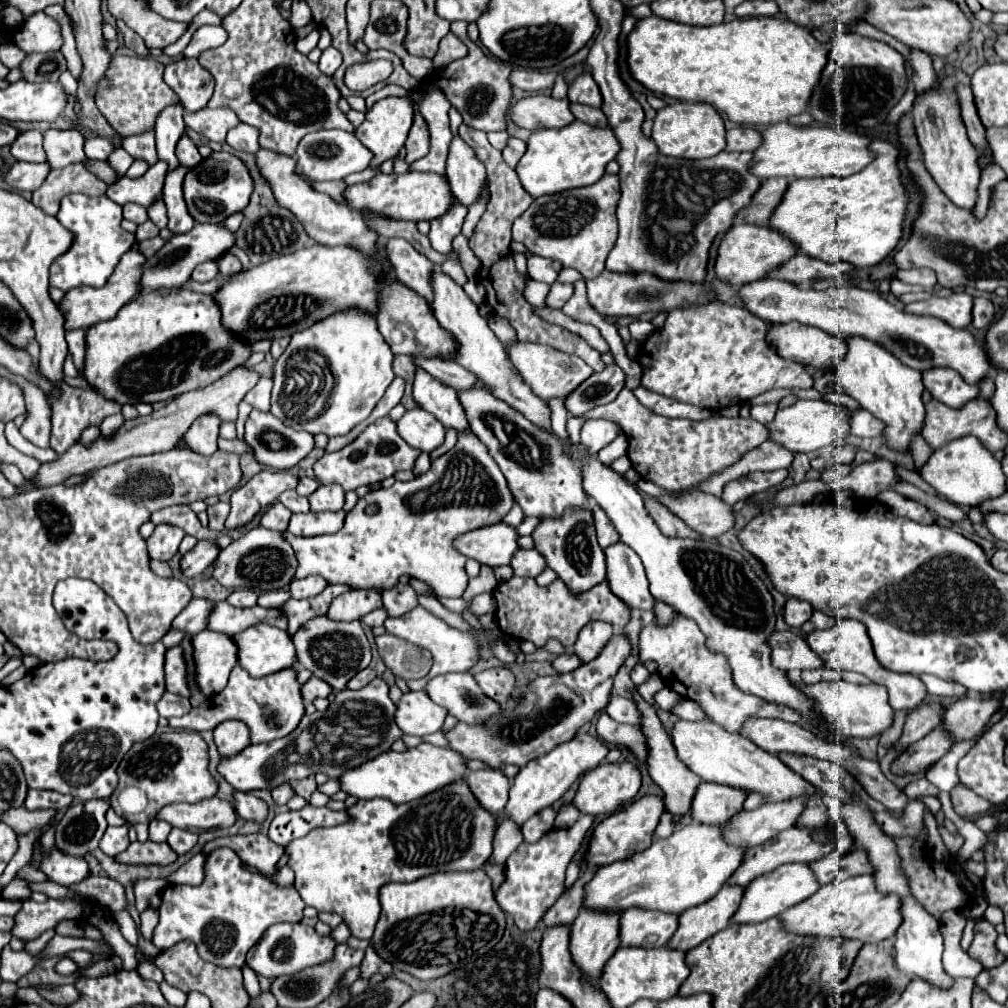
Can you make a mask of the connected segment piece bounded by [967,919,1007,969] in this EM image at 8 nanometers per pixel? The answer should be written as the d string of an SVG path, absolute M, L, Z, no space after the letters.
M981 919L977 925L975 925L975 939L969 947L969 957L979 961L985 969L989 967L997 967L1001 963L1005 963L1007 955L1001 955L995 947L995 941L997 941L997 933L993 929L993 925L987 921L987 919Z

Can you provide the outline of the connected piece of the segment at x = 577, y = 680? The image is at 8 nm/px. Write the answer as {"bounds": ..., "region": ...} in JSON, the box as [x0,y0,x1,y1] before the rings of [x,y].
{"bounds":[445,635,631,769],"region":[[[619,635],[613,637],[605,645],[601,655],[587,665],[581,665],[571,673],[533,679],[533,683],[527,685],[525,693],[513,697],[515,705],[511,707],[509,701],[503,711],[499,711],[497,715],[493,715],[493,719],[489,719],[489,723],[485,723],[485,727],[481,727],[481,723],[469,725],[459,721],[451,731],[445,733],[449,749],[461,753],[465,759],[479,759],[497,769],[503,769],[511,763],[523,767],[531,759],[549,753],[553,747],[573,739],[575,733],[585,723],[589,723],[597,711],[605,707],[611,695],[613,677],[629,651],[631,645],[627,637]]]}

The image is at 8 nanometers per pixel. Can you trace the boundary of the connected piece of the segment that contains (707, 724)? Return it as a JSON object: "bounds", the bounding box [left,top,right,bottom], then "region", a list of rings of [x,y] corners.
{"bounds":[669,719,831,831],"region":[[[679,719],[679,721],[675,721],[669,735],[673,739],[679,759],[693,773],[697,773],[703,781],[739,787],[739,789],[745,789],[751,793],[759,791],[767,797],[767,801],[785,801],[785,799],[793,799],[803,793],[811,793],[807,809],[801,815],[801,819],[797,821],[797,825],[813,827],[813,829],[823,827],[823,831],[827,831],[831,827],[829,825],[831,817],[829,817],[827,807],[821,801],[821,795],[817,793],[817,789],[811,783],[807,783],[805,779],[801,779],[797,773],[793,773],[779,757],[769,755],[767,751],[761,751],[761,747],[757,747],[751,739],[747,739],[739,733],[729,733],[719,723],[713,723],[711,719],[703,719],[703,721]]]}

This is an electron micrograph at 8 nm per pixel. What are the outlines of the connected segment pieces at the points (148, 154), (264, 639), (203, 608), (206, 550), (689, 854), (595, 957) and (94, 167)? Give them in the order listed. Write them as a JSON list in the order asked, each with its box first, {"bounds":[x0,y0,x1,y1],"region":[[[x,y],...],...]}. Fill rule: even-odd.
[{"bounds":[123,129,157,165],"region":[[[149,129],[149,131],[145,131],[145,133],[131,135],[131,137],[125,137],[125,139],[123,139],[123,149],[125,149],[131,157],[145,159],[149,165],[157,163],[155,133],[153,133],[153,129]]]},{"bounds":[233,625,297,677],"region":[[[273,625],[249,627],[239,635],[233,635],[239,645],[239,665],[249,671],[251,677],[265,677],[297,665],[295,645],[287,631]]]},{"bounds":[173,599,213,635],"region":[[[191,599],[191,603],[175,617],[173,627],[185,631],[187,635],[197,635],[197,631],[205,629],[205,619],[209,619],[209,607],[213,607],[213,601],[209,599]]]},{"bounds":[181,539,221,577],"region":[[[209,539],[197,541],[197,545],[181,559],[183,573],[187,577],[201,577],[203,571],[217,559],[219,551],[221,547],[215,541],[209,541]]]},{"bounds":[585,821,745,915],"region":[[[727,821],[717,823],[717,825],[691,823],[691,825],[675,829],[667,839],[653,841],[653,845],[649,849],[631,855],[631,859],[603,865],[597,871],[597,875],[585,885],[585,907],[601,909],[601,911],[615,911],[615,909],[625,911],[629,907],[643,907],[643,909],[657,909],[657,911],[679,915],[689,907],[705,903],[727,883],[727,879],[743,863],[745,847],[727,843],[725,831],[727,831]]]},{"bounds":[571,909,621,979],"region":[[[581,909],[571,925],[571,953],[573,961],[583,969],[585,979],[597,979],[609,957],[619,947],[619,917],[621,915],[593,915]]]},{"bounds":[83,159,119,185],"region":[[[87,159],[87,161],[83,161],[83,165],[85,165],[85,169],[89,173],[93,173],[95,177],[99,177],[107,185],[117,183],[117,179],[119,179],[119,175],[115,171],[111,171],[111,167],[109,167],[107,161],[91,161],[91,159]]]}]

